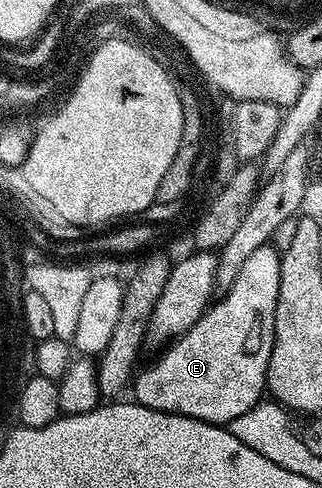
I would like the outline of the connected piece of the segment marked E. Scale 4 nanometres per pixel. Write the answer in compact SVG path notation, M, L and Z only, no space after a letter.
M265 244L252 252L240 268L234 285L220 299L214 300L204 315L182 337L176 338L154 365L149 365L136 374L131 385L131 393L133 391L137 396L134 397L136 404L164 413L178 413L191 419L206 421L208 425L222 427L239 419L239 415L244 415L246 411L251 411L251 407L255 407L257 402L262 400L267 389L265 376L275 339L280 270L281 253L271 244Z

